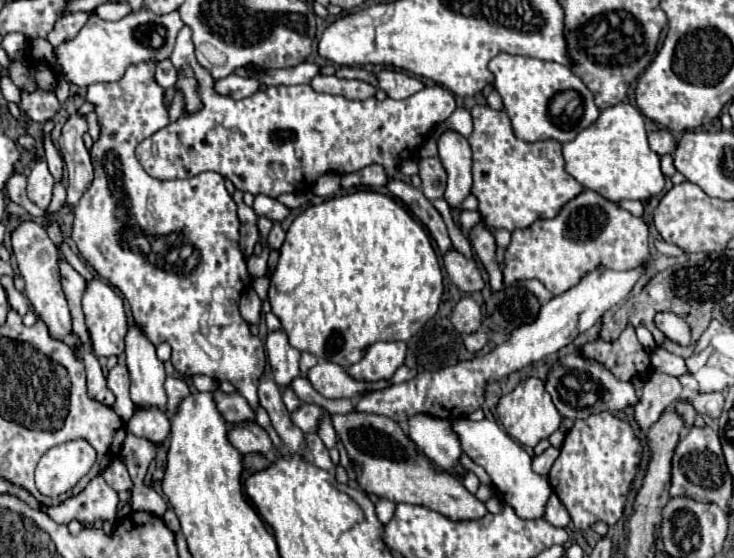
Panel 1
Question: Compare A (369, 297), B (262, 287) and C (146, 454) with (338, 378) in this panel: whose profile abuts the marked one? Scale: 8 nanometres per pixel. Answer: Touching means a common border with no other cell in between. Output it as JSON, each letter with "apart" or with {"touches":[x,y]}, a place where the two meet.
{"A":{"touches":[333,362]},"B":"apart","C":"apart"}

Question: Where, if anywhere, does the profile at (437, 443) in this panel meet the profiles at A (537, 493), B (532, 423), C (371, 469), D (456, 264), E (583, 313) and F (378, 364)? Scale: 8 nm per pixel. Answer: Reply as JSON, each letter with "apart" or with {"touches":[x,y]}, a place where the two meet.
{"A":{"touches":[456,435]},"B":"apart","C":{"touches":[423,451]},"D":"apart","E":{"touches":[426,414]},"F":"apart"}

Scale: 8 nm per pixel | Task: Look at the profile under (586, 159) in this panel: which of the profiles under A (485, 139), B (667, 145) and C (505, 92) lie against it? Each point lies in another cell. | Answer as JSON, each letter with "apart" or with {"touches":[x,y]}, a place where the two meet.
{"A":{"touches":[568,172]},"B":{"touches":[649,145]},"C":{"touches":[583,129]}}

